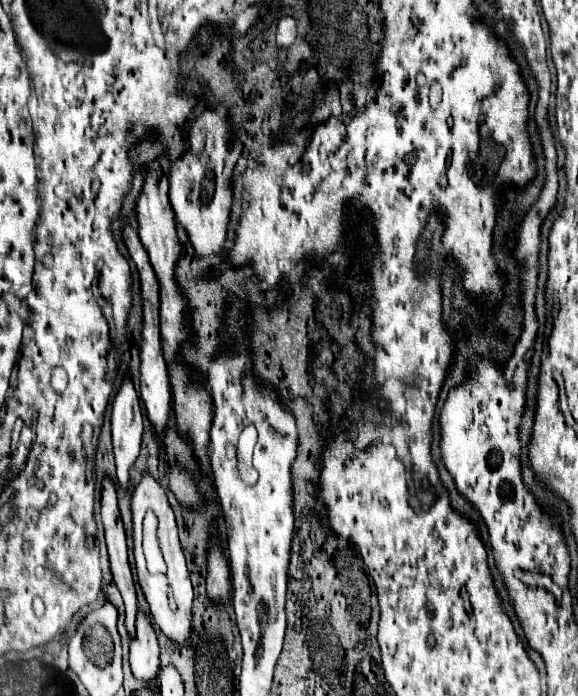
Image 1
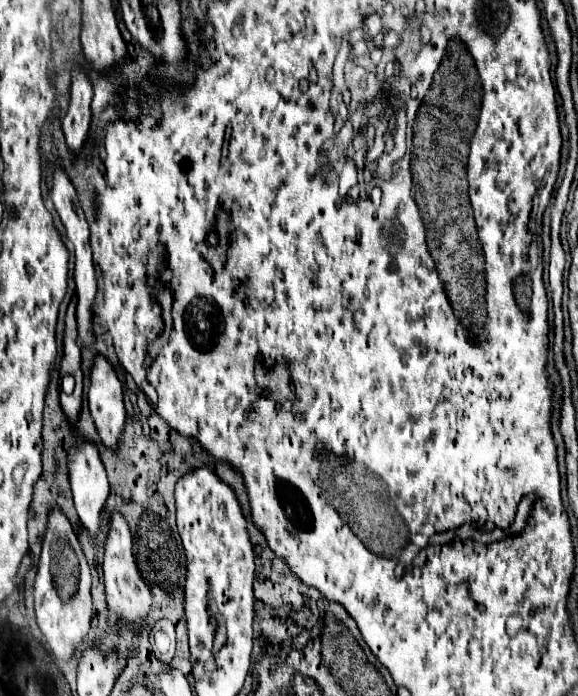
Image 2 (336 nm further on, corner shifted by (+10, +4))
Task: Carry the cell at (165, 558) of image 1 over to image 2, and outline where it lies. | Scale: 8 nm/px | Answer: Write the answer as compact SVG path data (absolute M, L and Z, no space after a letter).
M96 355L90 369L88 407L102 441L108 447L118 447L120 433L126 423L126 411L122 403L122 385L112 365Z

